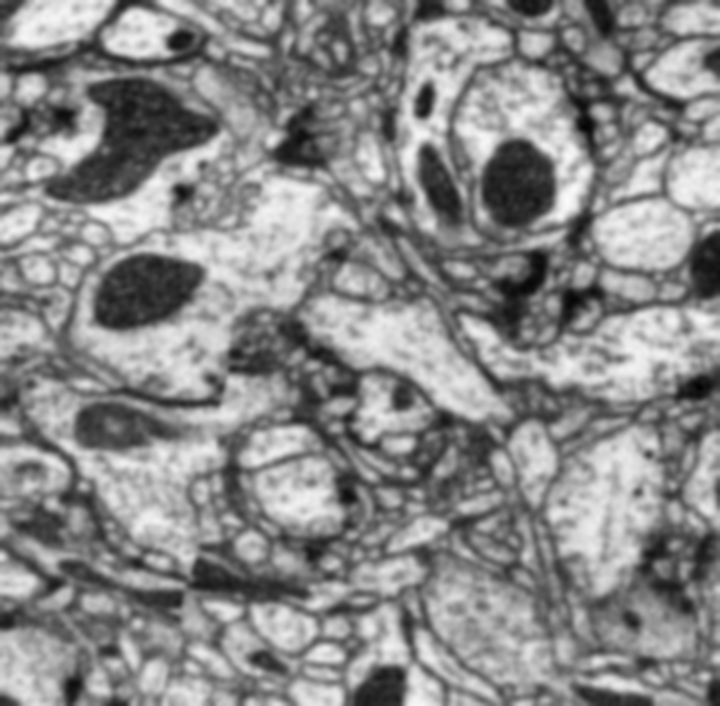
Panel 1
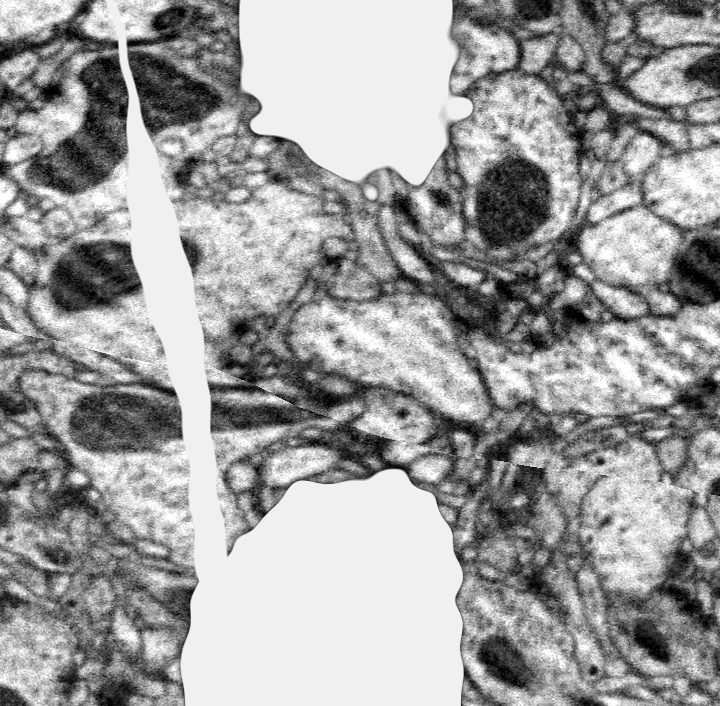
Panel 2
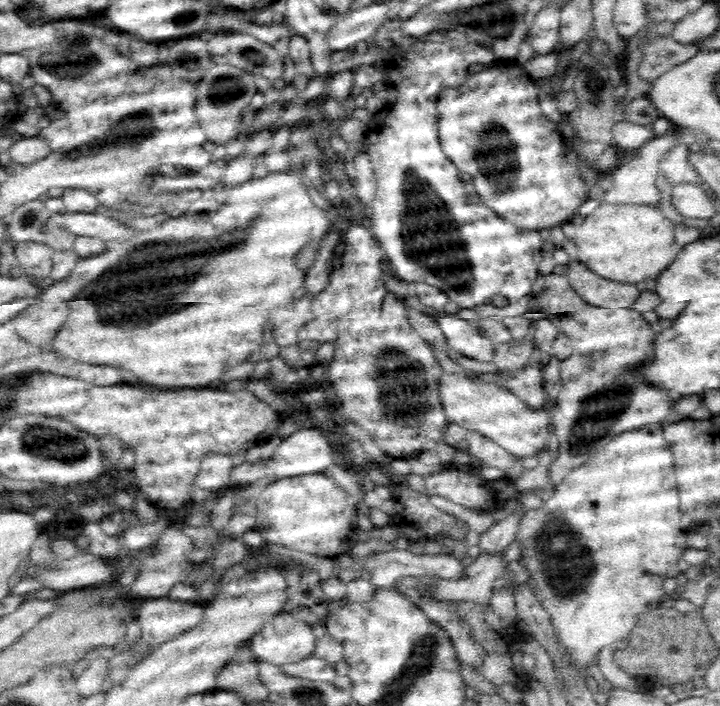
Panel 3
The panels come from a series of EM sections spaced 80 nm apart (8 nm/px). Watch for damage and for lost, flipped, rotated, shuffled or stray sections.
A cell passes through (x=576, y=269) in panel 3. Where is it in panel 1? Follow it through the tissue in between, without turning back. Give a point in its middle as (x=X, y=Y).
(x=633, y=287)

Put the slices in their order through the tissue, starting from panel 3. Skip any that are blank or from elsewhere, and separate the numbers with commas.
3, 1, 2

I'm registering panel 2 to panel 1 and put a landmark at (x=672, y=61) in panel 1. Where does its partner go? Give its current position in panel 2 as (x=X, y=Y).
(x=664, y=70)

